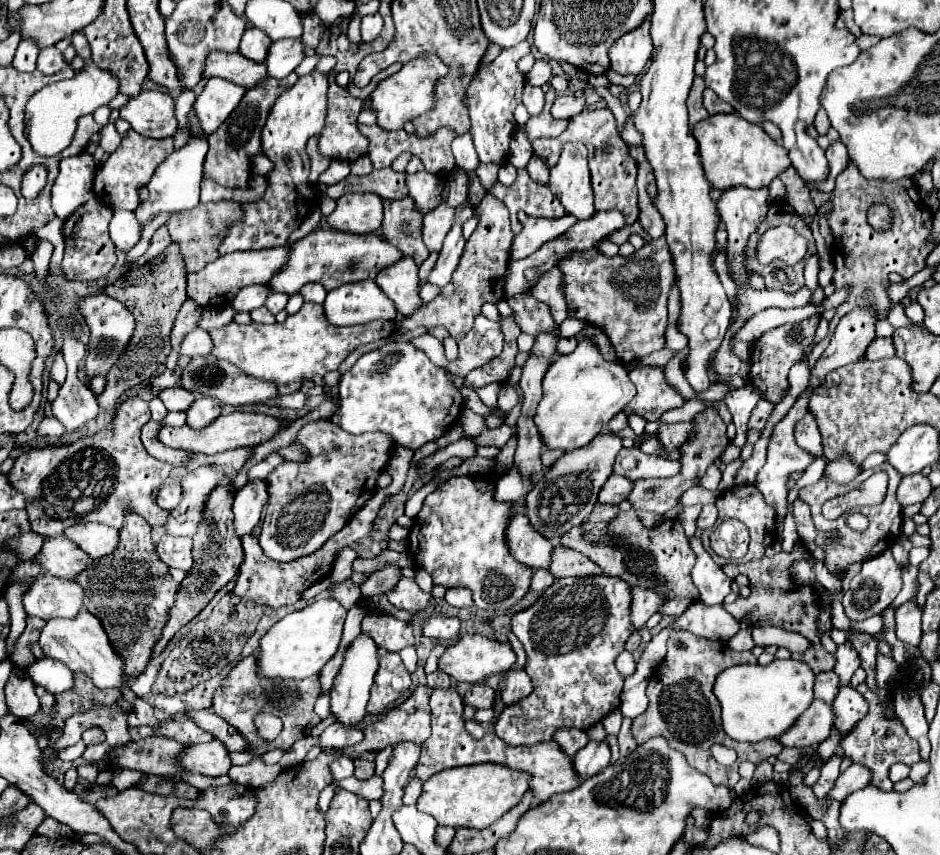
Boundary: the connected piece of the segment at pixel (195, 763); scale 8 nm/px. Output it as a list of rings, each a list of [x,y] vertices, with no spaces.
[[[212,740],[208,744],[188,746],[182,754],[182,766],[204,776],[224,776],[230,770],[232,760],[228,748],[220,740]]]

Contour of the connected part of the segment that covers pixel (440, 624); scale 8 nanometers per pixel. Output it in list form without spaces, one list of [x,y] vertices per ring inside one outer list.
[[[430,616],[424,620],[424,634],[436,640],[446,640],[448,644],[460,638],[460,620],[448,616]]]

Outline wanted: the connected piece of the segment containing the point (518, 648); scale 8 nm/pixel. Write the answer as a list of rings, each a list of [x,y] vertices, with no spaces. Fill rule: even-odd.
[[[512,631],[508,633],[508,639],[512,643],[512,648],[516,652],[517,660],[516,660],[516,667],[517,668],[524,668],[526,665],[526,653],[525,650],[518,640],[518,638],[514,635]]]

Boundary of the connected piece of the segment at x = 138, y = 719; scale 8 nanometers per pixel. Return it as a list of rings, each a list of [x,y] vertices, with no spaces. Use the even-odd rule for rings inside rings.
[[[82,610],[76,618],[54,618],[48,620],[46,626],[42,628],[40,634],[40,648],[44,650],[44,654],[48,658],[60,660],[64,662],[72,672],[84,672],[98,688],[118,688],[122,692],[124,702],[132,704],[130,710],[130,726],[142,726],[142,724],[158,724],[158,720],[154,720],[154,706],[140,700],[138,694],[134,694],[134,690],[128,686],[126,682],[126,674],[124,674],[124,658],[112,648],[108,634],[102,630],[102,624],[96,616],[92,616],[88,610]]]

